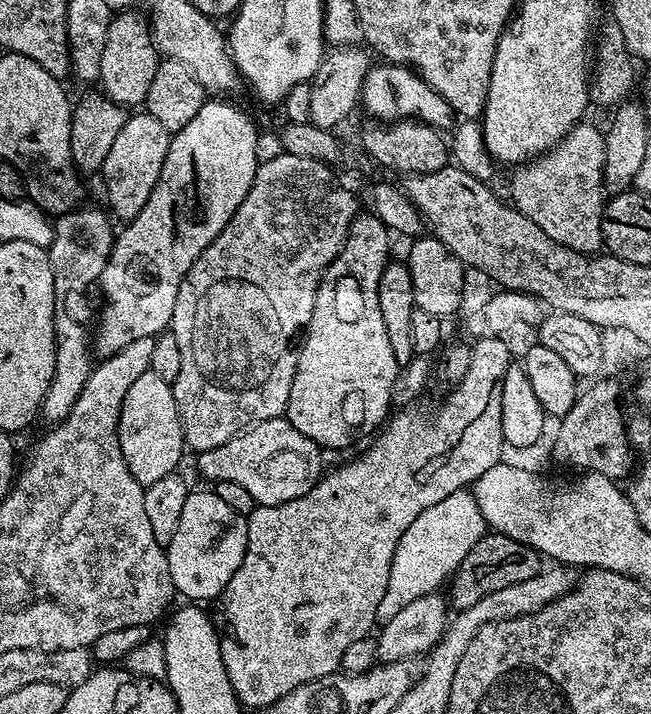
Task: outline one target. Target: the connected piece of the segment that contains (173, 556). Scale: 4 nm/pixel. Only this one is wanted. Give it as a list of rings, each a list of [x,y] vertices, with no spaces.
[[[193,491],[186,498],[186,506],[182,506],[182,518],[178,518],[178,530],[174,530],[174,538],[170,538],[170,542],[166,545],[173,589],[179,595],[181,592],[182,595],[189,596],[187,599],[192,602],[215,601],[230,582],[230,578],[234,578],[234,570],[242,566],[247,541],[248,521],[241,513],[230,510],[230,506],[226,506],[226,502],[222,502],[222,498],[218,498],[215,491]]]

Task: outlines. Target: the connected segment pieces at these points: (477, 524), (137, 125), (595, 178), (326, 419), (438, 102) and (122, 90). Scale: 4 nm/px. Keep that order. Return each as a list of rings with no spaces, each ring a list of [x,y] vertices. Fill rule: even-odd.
[[[465,490],[450,494],[450,498],[442,498],[438,506],[430,506],[430,510],[422,510],[414,522],[402,534],[398,546],[394,550],[394,562],[390,566],[390,582],[386,586],[386,594],[382,602],[378,602],[377,621],[383,622],[394,618],[402,606],[414,602],[414,598],[422,598],[426,594],[437,591],[440,583],[447,581],[452,573],[470,554],[474,545],[486,535],[486,525],[482,518],[482,510],[478,510],[478,502],[471,491]]]
[[[147,110],[137,112],[140,112],[137,116],[129,115],[122,130],[118,130],[118,138],[114,138],[102,169],[104,188],[108,191],[107,207],[111,215],[117,221],[120,219],[120,222],[133,220],[142,210],[142,206],[146,206],[146,198],[150,198],[150,190],[154,190],[162,174],[168,147],[172,144],[172,136],[166,126],[158,122],[158,118],[154,118]]]
[[[588,123],[577,124],[553,148],[519,165],[513,171],[510,200],[554,242],[575,252],[596,254],[604,242],[604,132]]]
[[[360,214],[352,221],[344,245],[320,279],[314,314],[299,345],[300,357],[290,386],[286,418],[298,434],[306,434],[306,438],[320,445],[321,449],[348,448],[359,436],[371,437],[389,419],[388,408],[393,407],[392,387],[398,365],[378,302],[378,278],[382,278],[382,270],[389,259],[390,230],[376,215]]]
[[[376,63],[368,69],[362,93],[362,108],[376,119],[373,121],[391,122],[415,118],[431,124],[437,130],[444,130],[448,123],[453,123],[454,113],[446,98],[433,90],[417,72],[403,64]]]
[[[120,10],[113,15],[106,30],[106,46],[102,50],[99,87],[108,99],[125,106],[143,105],[147,101],[150,82],[154,82],[154,74],[162,59],[152,40],[149,21],[145,17],[143,20],[138,13],[136,10]]]

